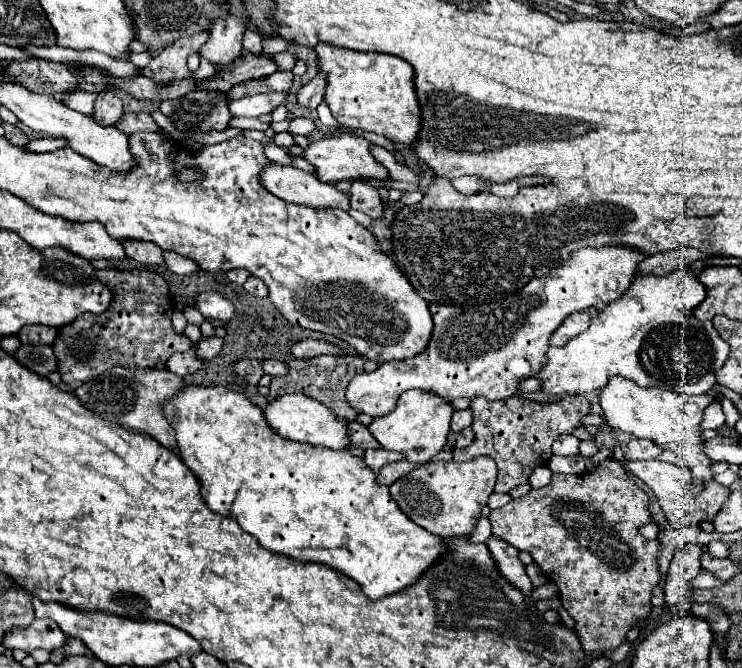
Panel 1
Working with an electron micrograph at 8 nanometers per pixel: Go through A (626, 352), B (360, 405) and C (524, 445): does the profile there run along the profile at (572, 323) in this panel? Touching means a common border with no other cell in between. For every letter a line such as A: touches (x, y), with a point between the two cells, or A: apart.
A: touches (574, 336)
B: touches (561, 324)
C: apart

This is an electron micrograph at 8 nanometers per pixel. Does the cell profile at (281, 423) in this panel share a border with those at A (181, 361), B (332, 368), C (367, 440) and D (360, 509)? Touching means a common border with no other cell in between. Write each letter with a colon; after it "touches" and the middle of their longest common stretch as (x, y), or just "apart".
A: apart
B: touches (311, 398)
C: touches (347, 435)
D: touches (294, 440)

